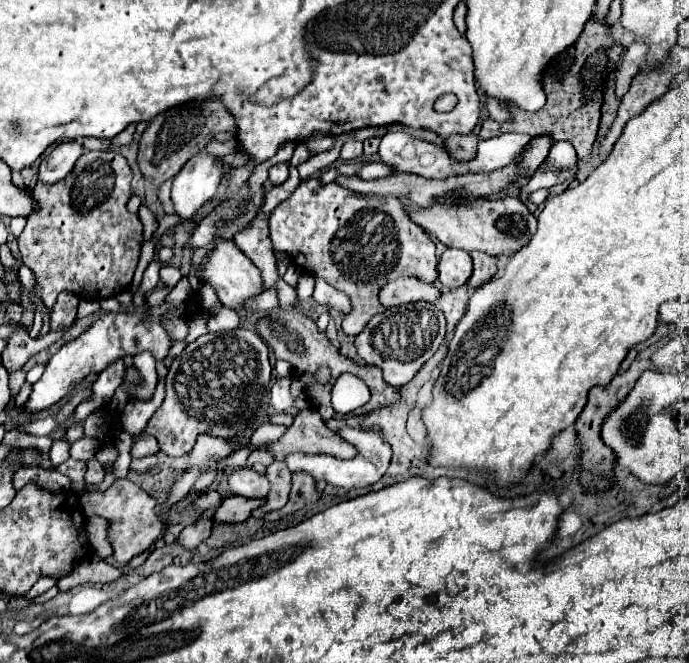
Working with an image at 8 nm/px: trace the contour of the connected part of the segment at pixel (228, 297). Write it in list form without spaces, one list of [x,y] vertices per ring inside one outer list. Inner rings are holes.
[[[219,239],[217,247],[209,253],[209,257],[203,263],[203,269],[199,271],[203,281],[211,283],[219,295],[219,301],[223,303],[223,307],[233,309],[233,311],[245,311],[245,301],[261,295],[263,289],[263,279],[259,275],[259,269],[251,263],[251,259],[247,259],[247,255],[243,255],[243,251],[225,239]]]

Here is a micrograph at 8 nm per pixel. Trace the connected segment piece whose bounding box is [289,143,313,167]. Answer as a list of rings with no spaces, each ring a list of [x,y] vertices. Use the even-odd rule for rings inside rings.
[[[299,143],[299,145],[295,147],[295,153],[293,153],[293,157],[291,157],[289,165],[297,167],[297,165],[305,163],[305,161],[307,161],[307,159],[311,159],[311,157],[313,157],[313,153],[309,151],[309,147],[305,147],[305,143]]]

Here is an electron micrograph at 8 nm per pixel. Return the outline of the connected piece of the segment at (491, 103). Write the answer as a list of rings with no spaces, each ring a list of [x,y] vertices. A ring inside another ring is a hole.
[[[484,96],[485,101],[487,101],[487,109],[489,109],[489,117],[493,119],[493,121],[511,121],[511,113],[507,111],[507,109],[503,109],[503,107],[499,107],[499,103],[495,101],[495,98]]]

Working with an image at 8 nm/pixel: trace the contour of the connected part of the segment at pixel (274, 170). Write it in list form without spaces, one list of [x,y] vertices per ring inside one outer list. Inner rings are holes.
[[[277,163],[269,169],[269,181],[273,185],[281,185],[289,177],[289,165],[287,163]]]

